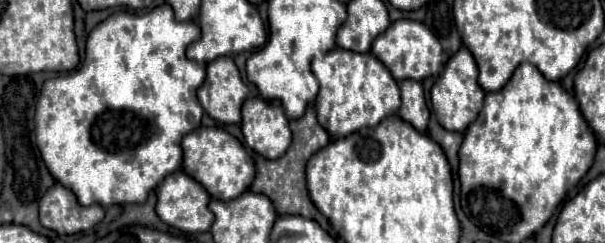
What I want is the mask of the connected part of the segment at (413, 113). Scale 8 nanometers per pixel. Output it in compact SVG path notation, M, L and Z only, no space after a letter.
M404 80L400 84L400 92L402 92L402 106L398 110L398 116L416 130L426 132L430 110L426 106L422 84L416 80Z

